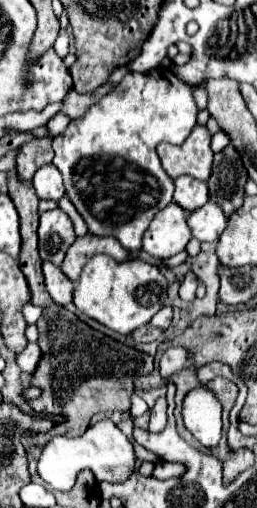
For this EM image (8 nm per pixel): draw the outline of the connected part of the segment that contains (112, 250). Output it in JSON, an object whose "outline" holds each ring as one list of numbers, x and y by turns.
{"outline":[[85,234,85,236,79,236,79,238,69,246,61,270,65,272,65,276,67,276,69,280,75,282,75,280,79,278,81,268,83,268,95,254,109,254,109,256,113,256,117,262,123,262,123,260,129,260,129,258,131,258,131,252,129,252,127,248,123,248,123,246,117,242,117,238,113,238,113,236,93,236,93,234]]}

